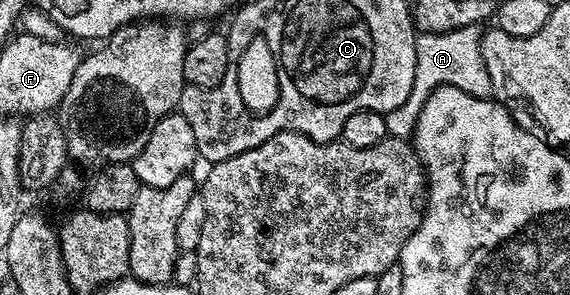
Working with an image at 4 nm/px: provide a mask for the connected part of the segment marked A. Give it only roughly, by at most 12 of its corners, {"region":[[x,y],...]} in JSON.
{"region":[[465,31],[417,37],[416,78],[402,108],[385,113],[409,137],[443,86],[491,95],[481,47]]}

